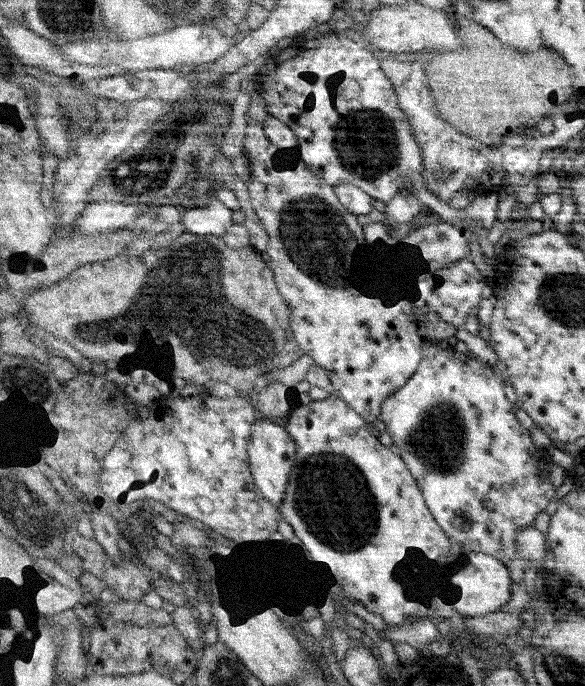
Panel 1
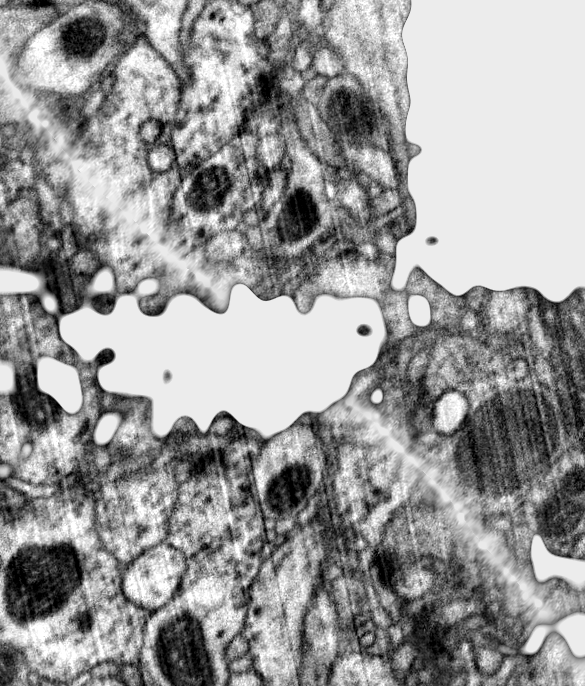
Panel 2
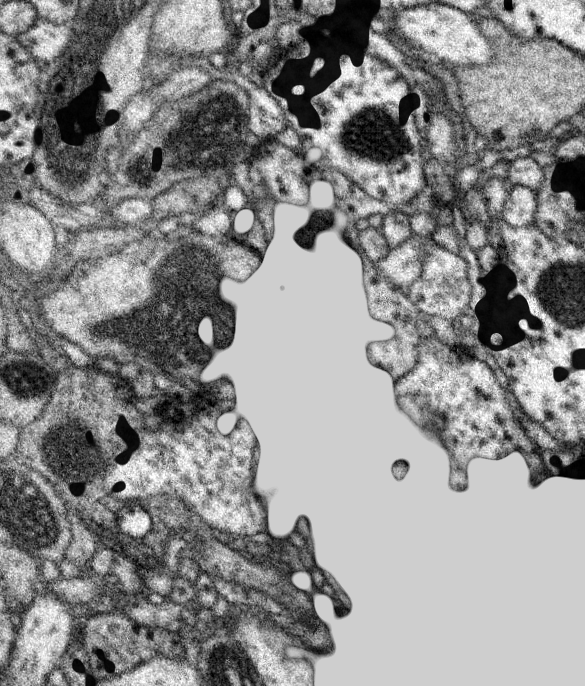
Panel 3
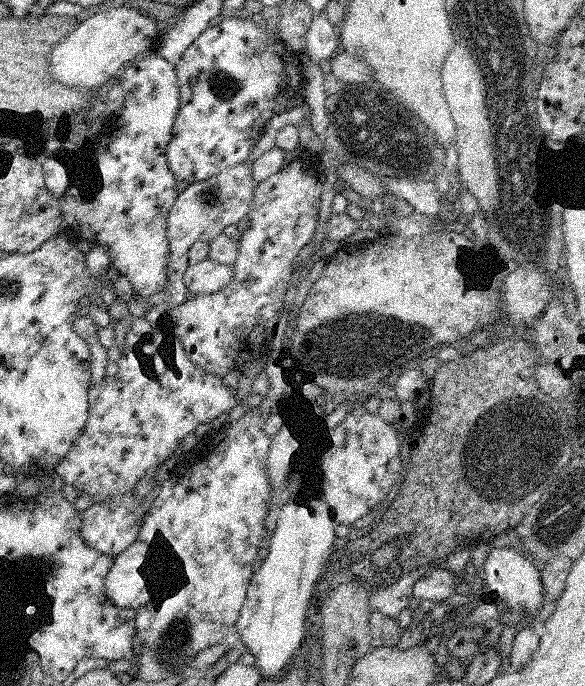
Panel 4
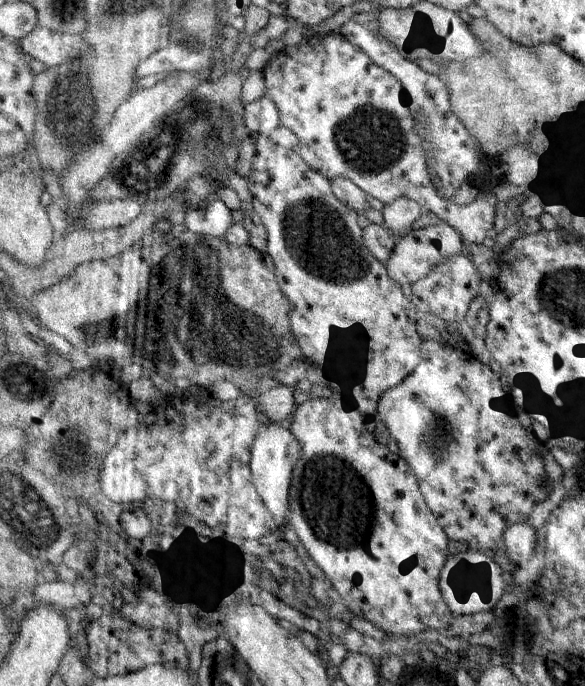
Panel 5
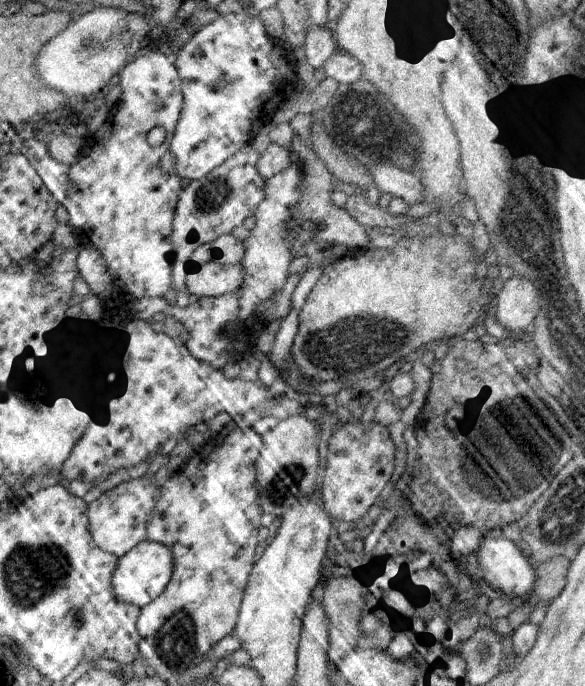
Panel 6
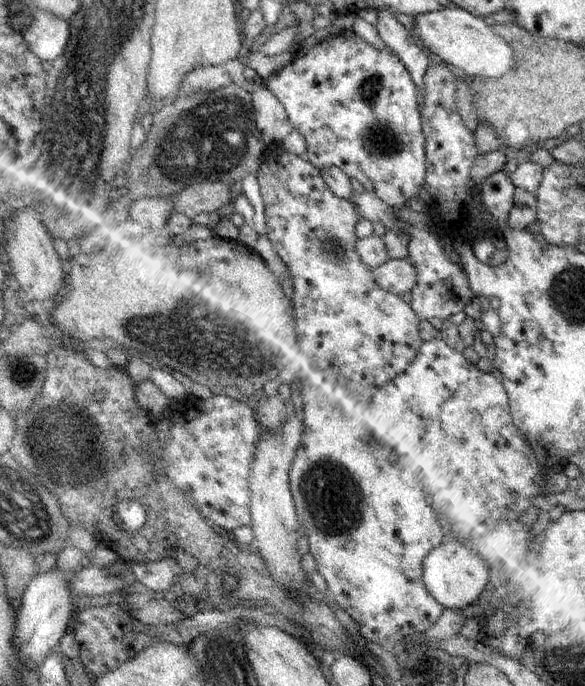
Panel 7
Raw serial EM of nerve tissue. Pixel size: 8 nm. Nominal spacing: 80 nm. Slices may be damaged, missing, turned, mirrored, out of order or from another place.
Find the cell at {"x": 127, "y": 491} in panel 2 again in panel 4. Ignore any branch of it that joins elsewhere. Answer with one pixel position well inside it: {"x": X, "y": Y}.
{"x": 110, "y": 527}

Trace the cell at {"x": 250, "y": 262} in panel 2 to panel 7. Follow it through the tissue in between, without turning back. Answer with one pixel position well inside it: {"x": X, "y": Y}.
{"x": 397, "y": 276}

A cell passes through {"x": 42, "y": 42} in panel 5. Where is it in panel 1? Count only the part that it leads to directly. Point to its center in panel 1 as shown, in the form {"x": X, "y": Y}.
{"x": 198, "y": 45}

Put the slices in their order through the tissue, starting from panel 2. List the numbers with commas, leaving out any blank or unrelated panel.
2, 6, 4, 7, 3, 5, 1

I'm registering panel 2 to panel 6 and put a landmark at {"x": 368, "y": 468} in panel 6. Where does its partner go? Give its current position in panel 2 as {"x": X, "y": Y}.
{"x": 374, "y": 472}

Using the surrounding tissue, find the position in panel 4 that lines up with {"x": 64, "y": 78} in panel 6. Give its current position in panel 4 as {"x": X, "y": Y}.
{"x": 64, "y": 78}

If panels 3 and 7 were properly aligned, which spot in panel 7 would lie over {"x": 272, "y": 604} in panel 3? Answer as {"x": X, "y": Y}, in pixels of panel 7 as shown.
{"x": 267, "y": 600}

